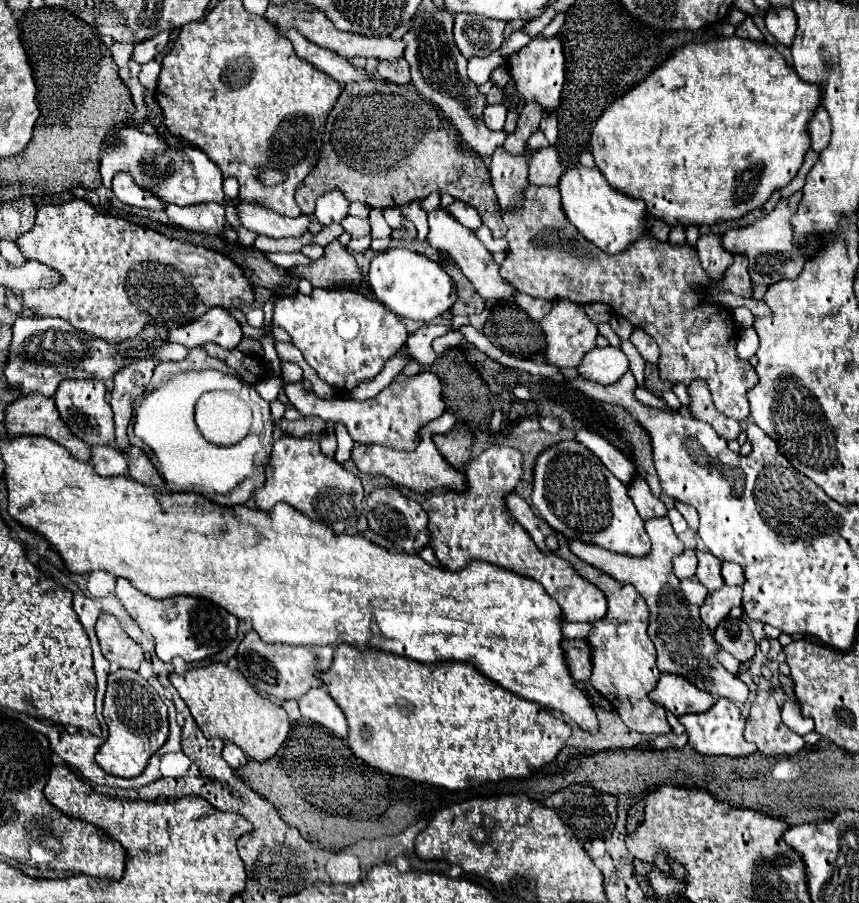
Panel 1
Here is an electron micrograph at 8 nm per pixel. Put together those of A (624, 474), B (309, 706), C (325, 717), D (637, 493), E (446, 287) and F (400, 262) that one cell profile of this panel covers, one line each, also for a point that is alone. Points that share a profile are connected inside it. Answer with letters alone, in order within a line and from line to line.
A
B C
D
E F

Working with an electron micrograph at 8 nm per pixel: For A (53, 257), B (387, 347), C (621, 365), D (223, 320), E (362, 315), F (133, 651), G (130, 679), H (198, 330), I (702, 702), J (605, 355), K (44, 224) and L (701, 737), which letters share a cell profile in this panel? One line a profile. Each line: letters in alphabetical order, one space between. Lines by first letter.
A K
B E
C J
D H
F
G
I
L

